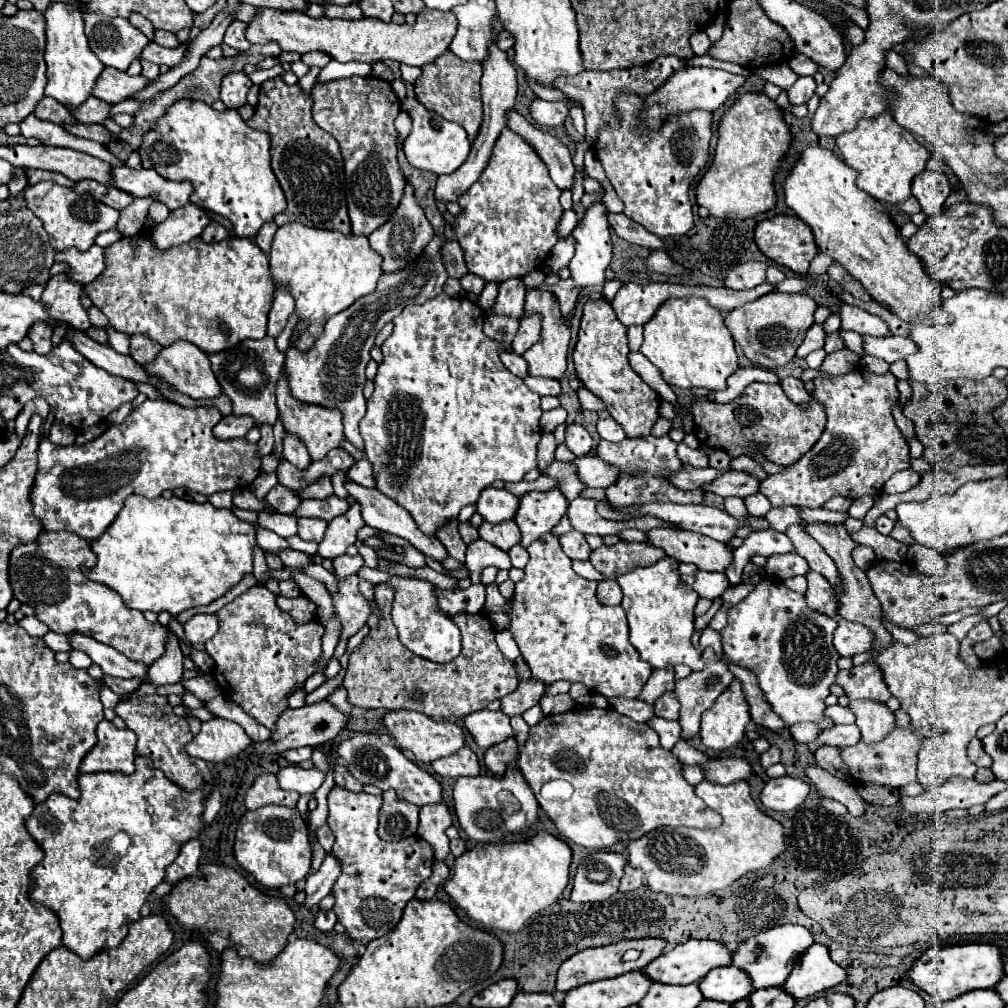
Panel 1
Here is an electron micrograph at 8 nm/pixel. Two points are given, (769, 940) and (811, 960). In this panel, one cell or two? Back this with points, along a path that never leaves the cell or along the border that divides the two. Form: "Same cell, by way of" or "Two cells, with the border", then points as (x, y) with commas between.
Two cells, with the border (783, 987), (786, 979), (789, 979), (790, 973), (794, 970), (794, 965), (798, 963), (804, 951), (815, 943)

